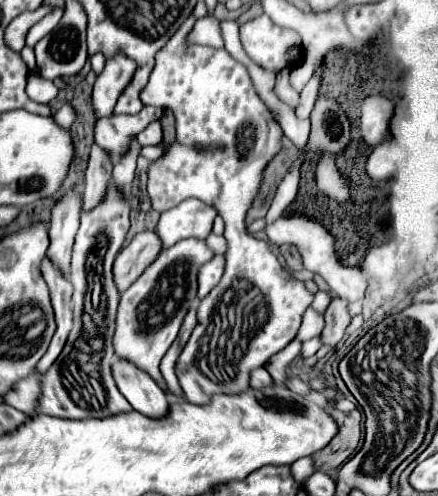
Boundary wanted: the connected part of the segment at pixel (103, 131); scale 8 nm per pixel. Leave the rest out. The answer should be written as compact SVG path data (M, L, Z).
M145 106L135 116L117 114L107 120L97 120L95 122L95 142L99 148L103 148L111 156L113 162L117 162L129 150L133 136L137 136L137 132L141 132L143 128L147 128L147 124L159 120L161 116L163 116L161 108Z

